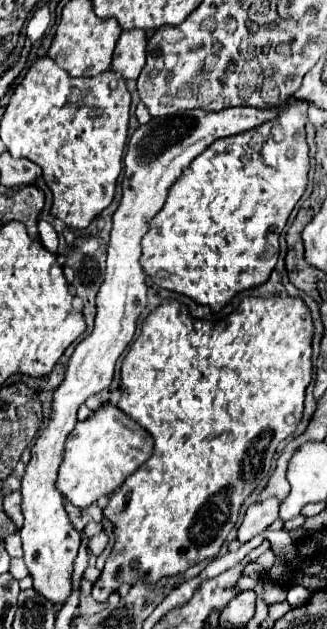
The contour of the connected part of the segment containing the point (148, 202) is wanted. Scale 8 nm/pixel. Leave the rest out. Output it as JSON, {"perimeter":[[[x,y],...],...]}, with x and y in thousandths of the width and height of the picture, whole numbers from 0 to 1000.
{"perimeter":[[[768,169],[688,172],[670,178],[584,175],[529,181],[511,188],[468,188],[456,197],[425,200],[388,229],[382,245],[382,277],[376,277],[376,315],[346,340],[346,366],[327,404],[327,436],[321,448],[297,467],[297,502],[284,528],[254,537],[229,560],[217,563],[199,588],[193,607],[162,623],[150,671],[131,677],[125,690],[95,709],[95,731],[64,760],[70,789],[70,820],[76,833],[58,843],[70,859],[76,897],[89,916],[101,919],[101,938],[144,951],[162,963],[193,963],[217,948],[223,928],[223,890],[242,878],[248,855],[217,836],[211,820],[193,804],[193,792],[168,776],[168,757],[193,734],[199,700],[229,677],[242,645],[284,626],[333,617],[346,604],[346,588],[358,569],[376,563],[388,547],[413,531],[413,512],[450,486],[450,455],[443,436],[425,420],[431,410],[431,378],[450,369],[462,347],[498,328],[517,296],[547,283],[554,270],[584,261],[584,254],[645,232],[670,219],[719,216],[768,207],[817,191],[835,191],[853,172],[792,175]]]}

